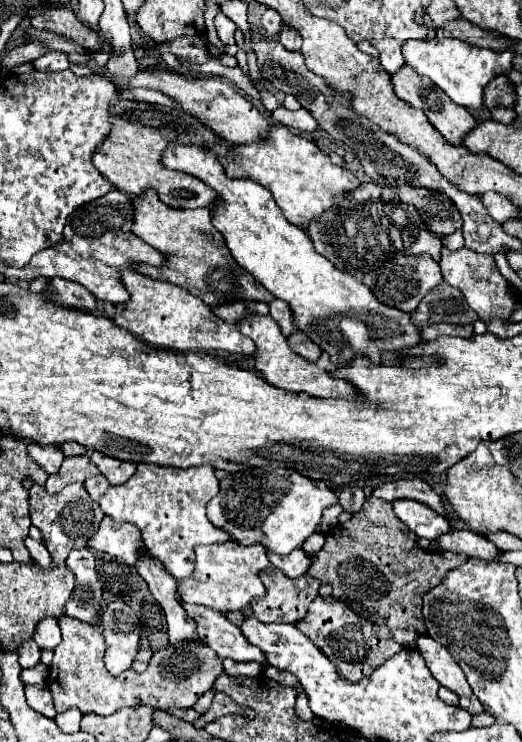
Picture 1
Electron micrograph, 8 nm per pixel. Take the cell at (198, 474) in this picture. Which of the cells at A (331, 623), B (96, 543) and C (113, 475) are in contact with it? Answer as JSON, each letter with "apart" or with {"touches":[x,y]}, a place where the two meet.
{"A":"apart","B":{"touches":[130,523]},"C":{"touches":[127,479]}}

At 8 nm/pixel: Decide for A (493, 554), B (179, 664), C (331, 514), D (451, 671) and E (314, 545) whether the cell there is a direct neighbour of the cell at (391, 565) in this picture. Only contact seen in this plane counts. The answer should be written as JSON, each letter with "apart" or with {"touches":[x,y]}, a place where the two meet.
{"A":{"touches":[457,552]},"B":"apart","C":{"touches":[331,527]},"D":{"touches":[417,639]},"E":{"touches":[320,548]}}

